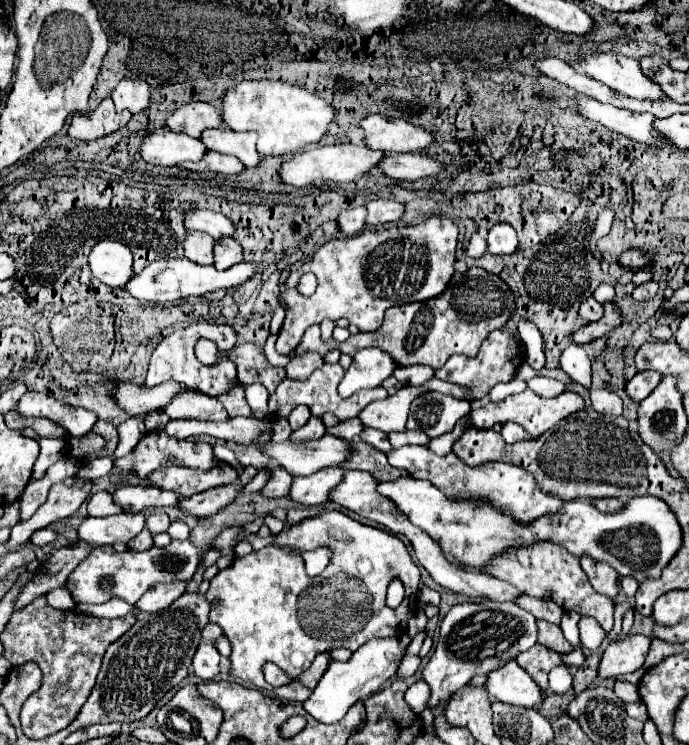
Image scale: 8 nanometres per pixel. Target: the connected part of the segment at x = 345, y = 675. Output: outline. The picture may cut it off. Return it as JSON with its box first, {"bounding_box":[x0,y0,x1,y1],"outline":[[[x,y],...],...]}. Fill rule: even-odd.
{"bounding_box":[304,634,412,724],"outline":[[[402,634],[400,638],[372,638],[364,646],[360,646],[350,656],[350,660],[346,660],[346,662],[332,660],[326,674],[314,688],[312,696],[304,702],[304,710],[312,718],[316,718],[318,722],[324,722],[324,724],[332,724],[332,722],[340,720],[352,704],[356,704],[358,700],[366,700],[370,694],[378,692],[384,686],[384,682],[396,674],[410,642],[412,640],[408,634]]]}

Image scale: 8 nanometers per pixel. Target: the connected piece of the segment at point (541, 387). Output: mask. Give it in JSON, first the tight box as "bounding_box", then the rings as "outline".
{"bounding_box":[526,376,564,398],"outline":[[[538,376],[538,378],[528,380],[526,384],[528,384],[528,388],[532,392],[536,392],[538,396],[544,396],[544,398],[552,398],[552,396],[558,396],[558,394],[564,392],[564,386],[558,380],[554,380],[554,378]]]}

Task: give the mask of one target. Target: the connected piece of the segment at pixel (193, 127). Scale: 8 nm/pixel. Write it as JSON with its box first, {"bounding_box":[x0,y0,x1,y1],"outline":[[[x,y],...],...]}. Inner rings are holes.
{"bounding_box":[166,102,222,138],"outline":[[[190,102],[180,106],[166,118],[166,128],[172,132],[184,132],[192,138],[198,138],[200,132],[208,128],[222,128],[220,110],[208,102]]]}

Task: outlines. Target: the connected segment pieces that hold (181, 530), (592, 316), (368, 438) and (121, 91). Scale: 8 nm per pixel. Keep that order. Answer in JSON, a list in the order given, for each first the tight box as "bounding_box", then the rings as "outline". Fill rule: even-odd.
[{"bounding_box":[168,522,190,540],"outline":[[[172,522],[170,528],[168,528],[168,534],[170,534],[174,540],[188,540],[190,528],[188,528],[184,522]]]},{"bounding_box":[580,298,604,322],"outline":[[[588,298],[582,302],[580,306],[580,316],[586,320],[586,322],[596,322],[604,316],[604,308],[602,304],[598,304],[594,298]]]},{"bounding_box":[360,428,392,452],"outline":[[[364,428],[364,430],[362,430],[362,434],[360,434],[360,438],[362,438],[366,444],[374,446],[376,450],[380,450],[380,452],[388,452],[388,450],[392,450],[392,446],[390,446],[390,442],[388,442],[386,434],[384,434],[384,432],[380,432],[380,430]]]},{"bounding_box":[110,78,150,114],"outline":[[[126,78],[118,82],[110,96],[118,110],[130,110],[132,114],[142,112],[150,104],[150,88],[140,78]]]}]

